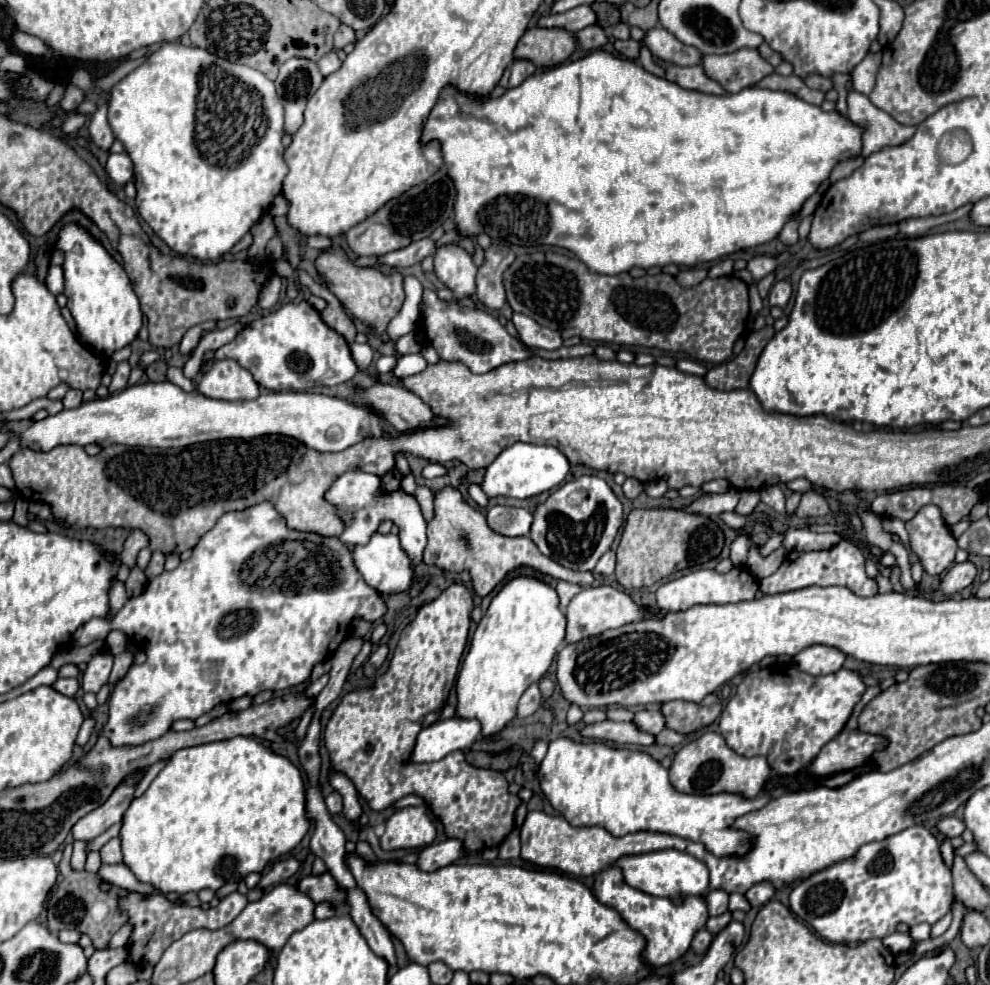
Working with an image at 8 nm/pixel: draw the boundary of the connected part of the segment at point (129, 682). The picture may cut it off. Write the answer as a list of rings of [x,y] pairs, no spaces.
[[[268,501],[258,503],[254,507],[248,507],[244,511],[224,513],[218,519],[218,523],[214,525],[214,529],[210,529],[200,539],[200,543],[192,549],[192,555],[186,561],[182,561],[174,571],[164,571],[162,575],[150,579],[146,583],[144,591],[138,597],[128,599],[126,605],[112,619],[114,629],[126,629],[124,633],[128,635],[128,639],[132,639],[136,645],[144,645],[146,661],[142,665],[132,665],[130,671],[124,675],[124,679],[120,679],[116,683],[116,687],[108,699],[110,715],[108,715],[108,723],[102,729],[102,736],[110,741],[112,747],[138,747],[138,745],[144,745],[144,743],[154,741],[154,739],[162,737],[164,733],[168,733],[174,721],[198,719],[200,715],[208,713],[212,707],[216,707],[220,703],[230,703],[232,699],[242,697],[242,695],[254,697],[264,689],[278,691],[278,689],[288,689],[288,687],[300,685],[300,683],[308,681],[314,665],[330,659],[334,655],[334,651],[338,649],[338,645],[350,637],[350,625],[354,619],[364,619],[364,621],[374,623],[374,621],[382,619],[386,615],[386,611],[388,611],[386,601],[380,597],[380,593],[376,589],[366,585],[366,581],[362,579],[360,571],[354,565],[352,551],[340,539],[288,529],[284,517]]]

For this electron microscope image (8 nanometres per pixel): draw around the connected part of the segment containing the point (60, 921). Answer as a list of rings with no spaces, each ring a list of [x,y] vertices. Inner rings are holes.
[[[72,845],[64,847],[64,857],[60,861],[60,875],[62,879],[48,895],[48,929],[60,931],[60,929],[74,929],[78,933],[86,933],[92,939],[92,945],[96,949],[106,949],[110,937],[126,923],[126,915],[118,909],[118,897],[126,895],[126,889],[112,887],[110,893],[100,889],[100,877],[96,873],[88,871],[74,871],[68,863],[68,857],[72,853]]]

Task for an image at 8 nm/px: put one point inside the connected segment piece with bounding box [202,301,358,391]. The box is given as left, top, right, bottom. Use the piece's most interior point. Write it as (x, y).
(292, 349)

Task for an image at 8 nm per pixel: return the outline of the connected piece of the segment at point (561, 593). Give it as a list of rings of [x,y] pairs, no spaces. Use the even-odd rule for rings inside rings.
[[[560,581],[560,583],[556,585],[556,593],[558,593],[558,597],[560,597],[560,609],[562,609],[562,611],[568,607],[570,599],[572,599],[580,589],[582,589],[580,585],[566,583],[566,581]]]

